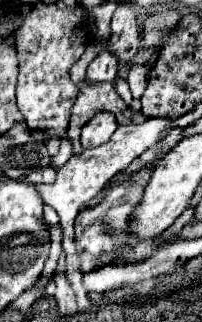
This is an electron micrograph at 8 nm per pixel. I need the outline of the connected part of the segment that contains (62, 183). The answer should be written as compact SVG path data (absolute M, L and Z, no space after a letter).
M146 118L140 124L118 126L116 132L112 134L112 138L106 144L100 144L98 148L88 148L88 150L82 150L80 154L74 154L58 170L58 178L56 178L54 184L36 184L34 188L42 196L44 204L52 206L58 212L62 230L74 230L72 224L74 224L74 218L76 218L78 210L86 202L90 202L106 186L106 182L114 174L118 174L120 170L124 170L142 152L146 152L148 148L152 148L164 136L164 132L168 132L172 128L172 124L174 124L172 118Z

